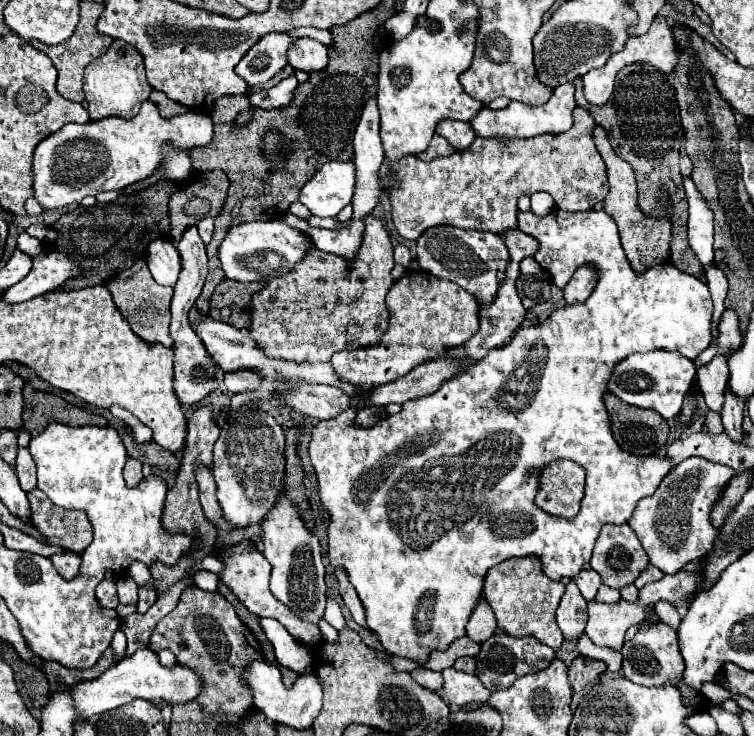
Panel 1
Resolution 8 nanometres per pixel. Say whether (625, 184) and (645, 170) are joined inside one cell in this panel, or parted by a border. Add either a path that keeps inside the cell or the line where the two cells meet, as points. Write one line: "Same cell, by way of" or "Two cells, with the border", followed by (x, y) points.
Two cells, with the border (612, 146), (614, 152), (632, 166), (637, 182), (639, 207), (644, 214), (651, 215)

